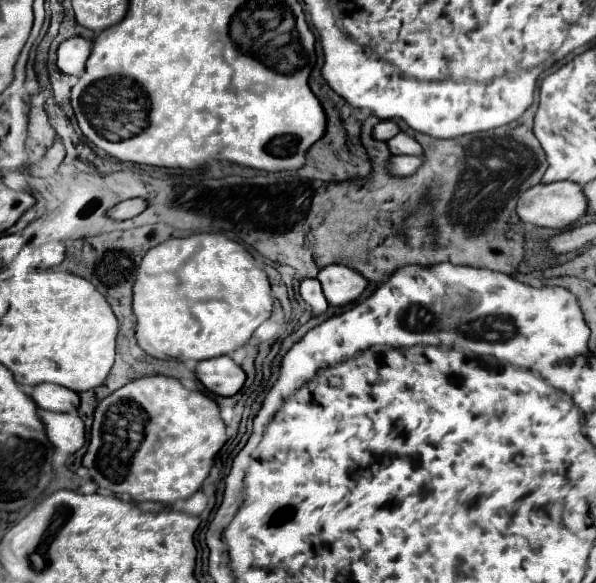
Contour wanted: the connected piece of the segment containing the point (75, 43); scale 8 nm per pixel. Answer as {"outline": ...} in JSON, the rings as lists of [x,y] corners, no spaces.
{"outline":[[[68,37],[58,47],[58,69],[68,75],[80,75],[84,63],[90,57],[90,41],[84,37]]]}

